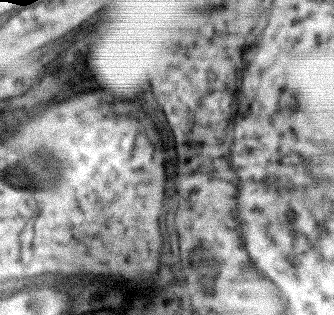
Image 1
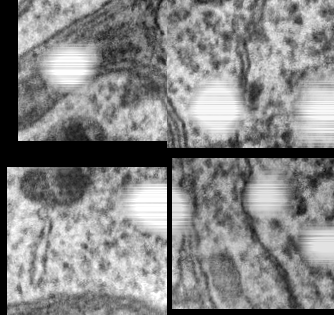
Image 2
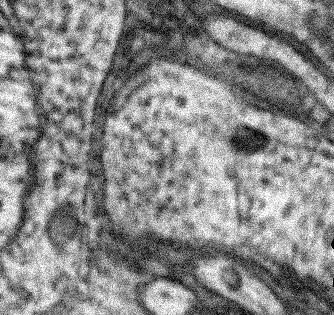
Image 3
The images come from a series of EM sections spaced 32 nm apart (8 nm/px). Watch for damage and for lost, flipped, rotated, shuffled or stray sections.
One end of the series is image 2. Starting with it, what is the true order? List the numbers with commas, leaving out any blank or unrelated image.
2, 1, 3

